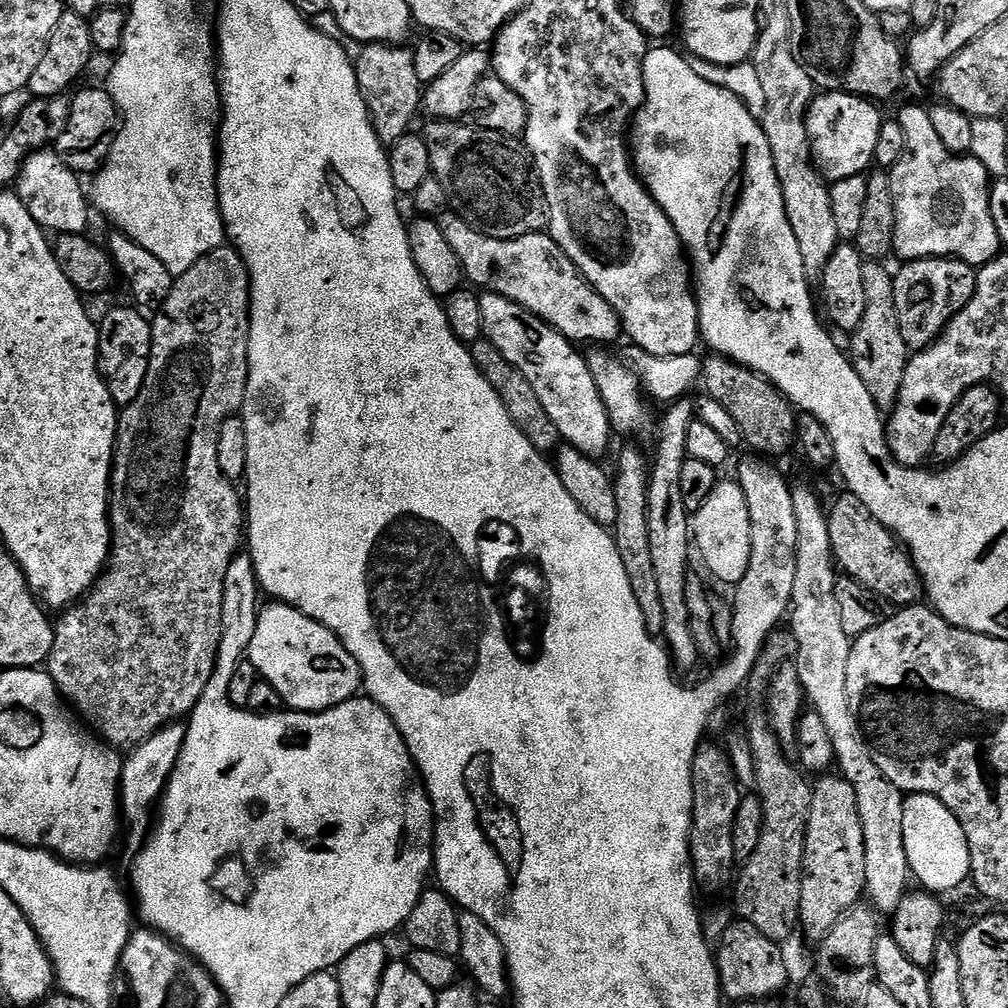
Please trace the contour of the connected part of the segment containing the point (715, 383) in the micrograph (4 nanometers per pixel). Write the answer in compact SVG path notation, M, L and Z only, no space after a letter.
M708 354L702 360L700 380L706 395L714 398L714 402L719 402L734 417L734 422L738 422L738 430L742 430L744 435L744 444L752 447L749 449L753 453L776 458L772 456L784 456L794 448L797 409L767 378L724 356Z

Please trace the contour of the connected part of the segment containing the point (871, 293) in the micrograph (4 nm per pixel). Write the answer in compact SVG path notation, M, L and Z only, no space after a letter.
M880 262L865 263L862 270L862 290L866 290L866 310L860 319L860 325L851 333L852 352L850 359L862 386L870 394L875 407L890 410L896 404L902 390L902 378L910 359L910 349L902 338L898 326L898 310L894 306L893 273L884 269Z

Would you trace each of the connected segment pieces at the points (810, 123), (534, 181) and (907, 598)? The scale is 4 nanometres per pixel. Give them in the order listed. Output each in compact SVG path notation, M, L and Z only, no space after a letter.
M821 91L808 106L808 115L804 117L808 141L812 144L812 162L825 181L841 181L842 178L859 176L865 173L874 162L875 143L884 121L879 108L867 97L850 95L848 92Z
M432 120L422 129L422 135L430 154L432 176L442 182L451 211L460 215L470 227L490 238L503 240L522 238L526 234L544 232L547 229L548 207L536 173L536 165L533 164L531 155L515 139L482 130L471 122L460 120Z
M844 490L827 509L828 529L830 530L830 546L832 559L839 571L849 580L856 580L866 590L874 590L883 600L892 606L912 606L919 596L925 595L924 583L920 580L912 558L903 544L892 535L892 532L866 506L862 506L862 498L858 494Z

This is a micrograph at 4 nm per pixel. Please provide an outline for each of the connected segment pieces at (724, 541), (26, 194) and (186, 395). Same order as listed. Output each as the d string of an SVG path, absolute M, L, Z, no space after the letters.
M717 483L716 488L710 494L710 498L706 498L706 502L696 513L694 513L694 548L704 559L704 564L728 586L735 586L742 578L742 574L746 574L746 566L750 566L750 510L746 510L746 498L742 494L739 483L732 484Z
M41 150L26 158L14 191L41 228L52 234L79 236L89 231L88 208L90 212L90 200L80 180L81 177L72 172L66 162L62 162L55 150Z
M221 246L210 250L210 254L198 258L198 262L194 262L194 266L190 266L190 270L186 270L186 274L175 277L172 289L170 290L170 298L166 298L166 302L160 305L152 320L152 353L150 354L150 366L146 370L146 382L142 382L142 390L138 394L138 398L134 398L134 402L123 405L116 422L116 455L112 458L112 487L110 489L110 499L108 502L108 520L112 523L112 553L108 555L108 563L104 571L100 573L96 583L93 584L92 589L89 590L88 595L77 600L71 608L67 609L67 611L61 615L64 617L62 617L60 621L57 619L54 624L56 629L56 633L54 634L54 646L50 650L46 661L46 671L48 675L51 676L54 683L56 683L56 689L59 690L65 701L83 717L87 727L91 729L99 739L103 740L105 744L117 750L134 749L142 742L149 740L159 728L165 728L167 724L183 721L185 717L194 710L198 698L202 698L202 690L206 690L206 682L210 682L210 678L214 674L214 666L218 658L218 646L222 642L222 585L226 583L226 570L230 566L230 562L236 557L237 552L241 551L242 541L246 536L246 508L242 503L241 493L240 496L236 493L237 485L233 483L233 481L225 478L222 474L222 470L218 466L218 430L224 420L228 419L230 416L237 415L244 407L246 386L248 385L248 347L250 346L251 305L252 279L248 277L248 267L244 259L240 257L240 253L231 246Z

